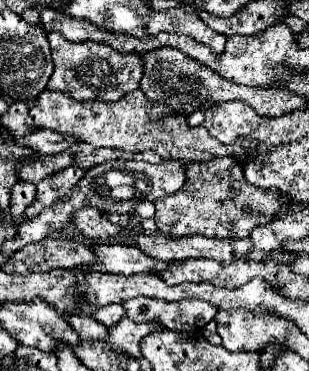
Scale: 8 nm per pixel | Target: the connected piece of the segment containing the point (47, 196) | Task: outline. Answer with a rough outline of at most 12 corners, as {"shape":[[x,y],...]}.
{"shape":[[79,165],[61,169],[37,183],[37,197],[25,217],[65,197],[85,175]]}

